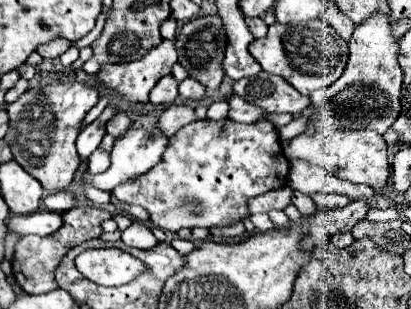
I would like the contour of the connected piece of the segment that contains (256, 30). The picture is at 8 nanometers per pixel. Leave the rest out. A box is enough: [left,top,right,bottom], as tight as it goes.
[246,18,268,38]

